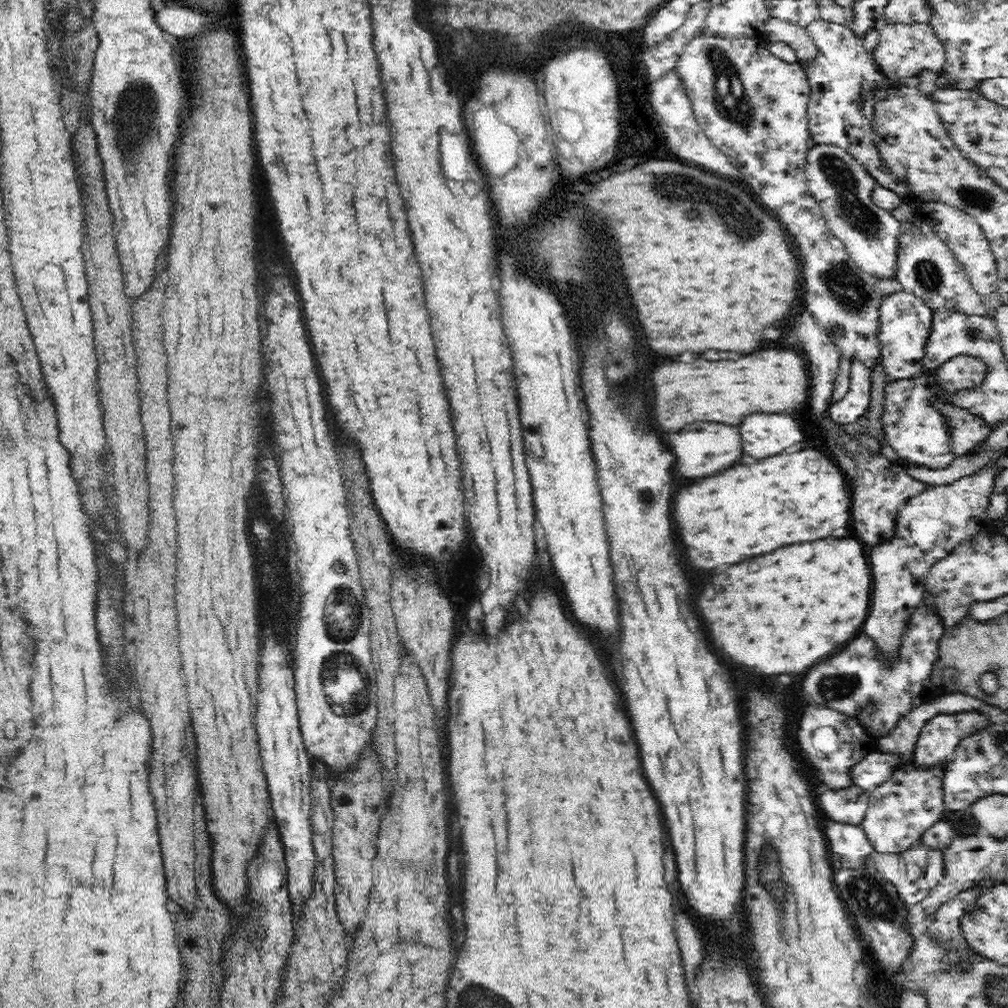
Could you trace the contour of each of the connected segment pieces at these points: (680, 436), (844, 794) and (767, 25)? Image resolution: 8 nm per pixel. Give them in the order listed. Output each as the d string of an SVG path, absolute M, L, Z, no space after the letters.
M698 422L690 424L684 430L676 434L666 434L666 442L670 444L676 462L674 462L674 474L686 476L686 478L700 478L700 476L712 476L720 470L732 468L736 458L742 458L742 436L740 428L736 426L724 426L714 422Z
M852 786L843 790L824 790L818 794L822 810L832 821L858 826L869 809L870 791Z
M769 17L764 22L761 34L768 42L784 42L796 51L800 61L814 60L818 56L818 49L808 35L805 27L801 27L777 18Z

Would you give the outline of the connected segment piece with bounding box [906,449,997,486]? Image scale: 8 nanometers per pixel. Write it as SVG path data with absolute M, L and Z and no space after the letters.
M979 451L977 454L968 454L968 456L958 456L946 467L942 469L929 469L917 465L908 465L906 470L915 479L926 483L926 486L947 485L956 482L959 478L972 476L981 470L990 460L997 459L994 456L988 456L992 451Z

